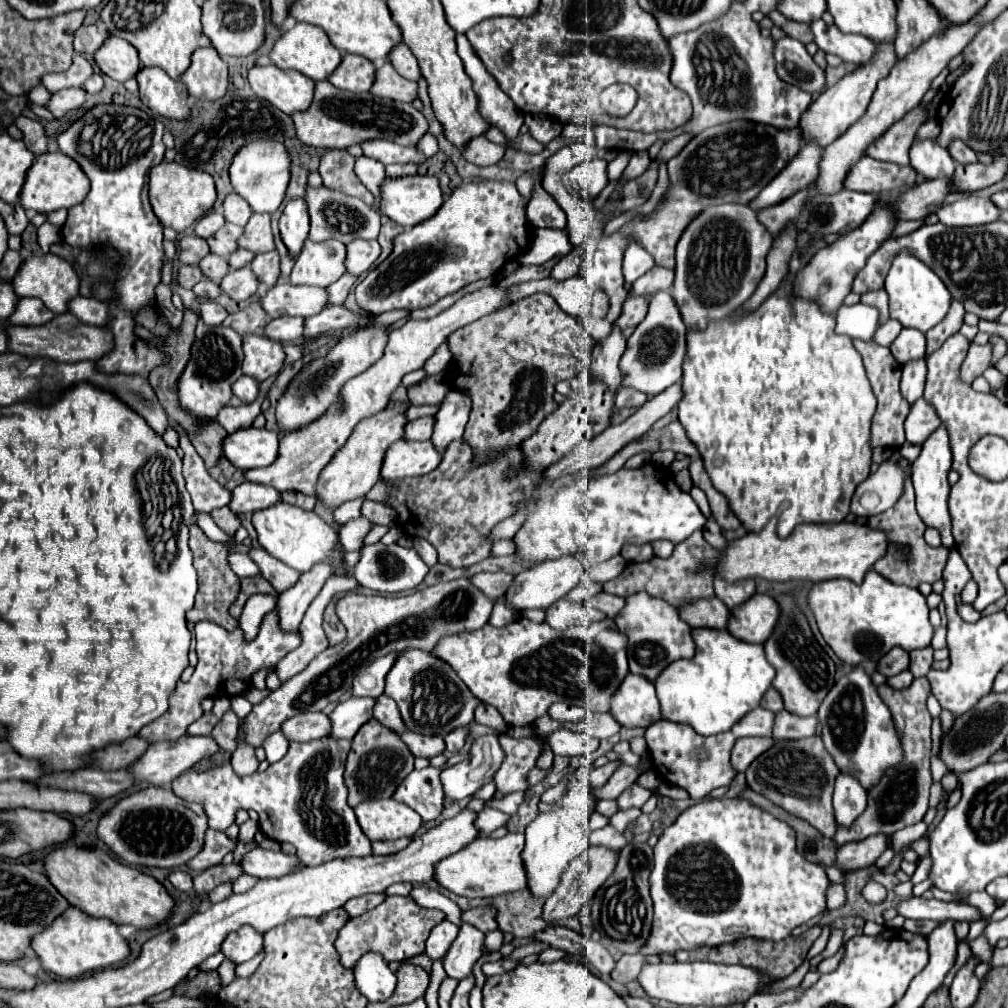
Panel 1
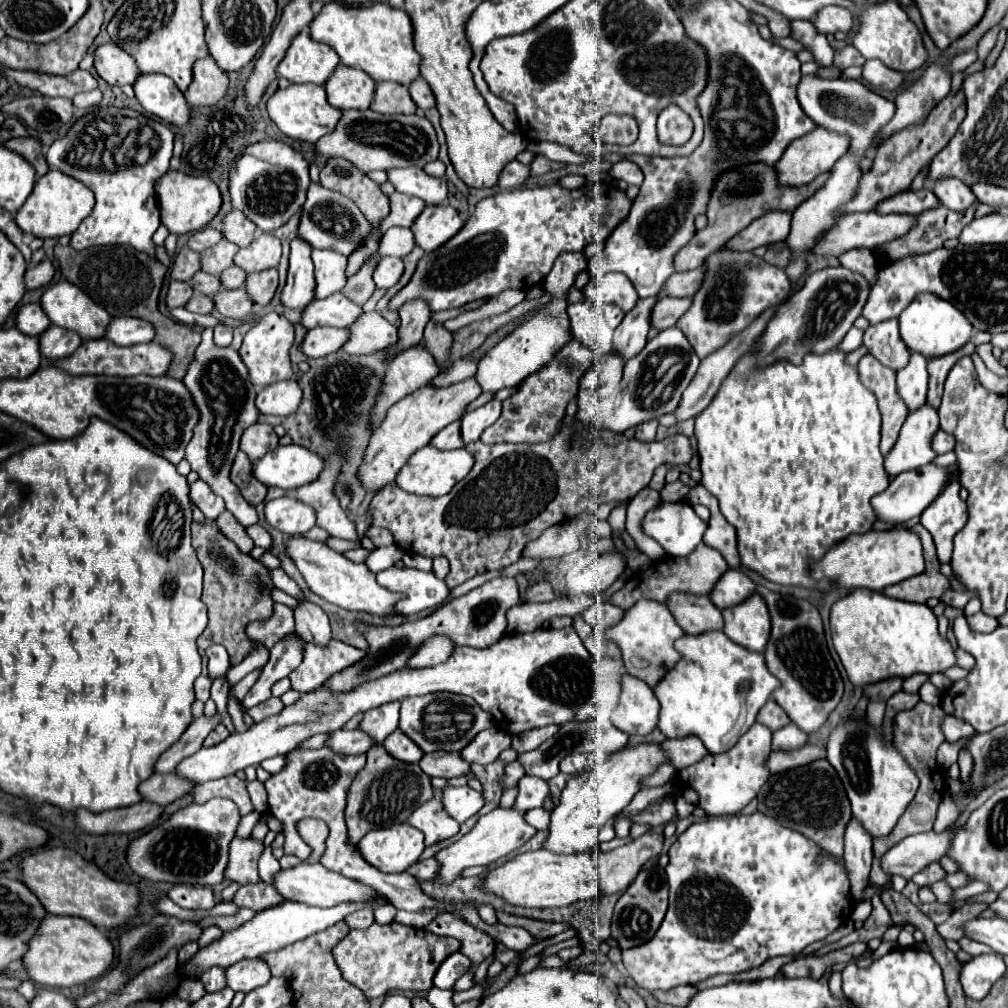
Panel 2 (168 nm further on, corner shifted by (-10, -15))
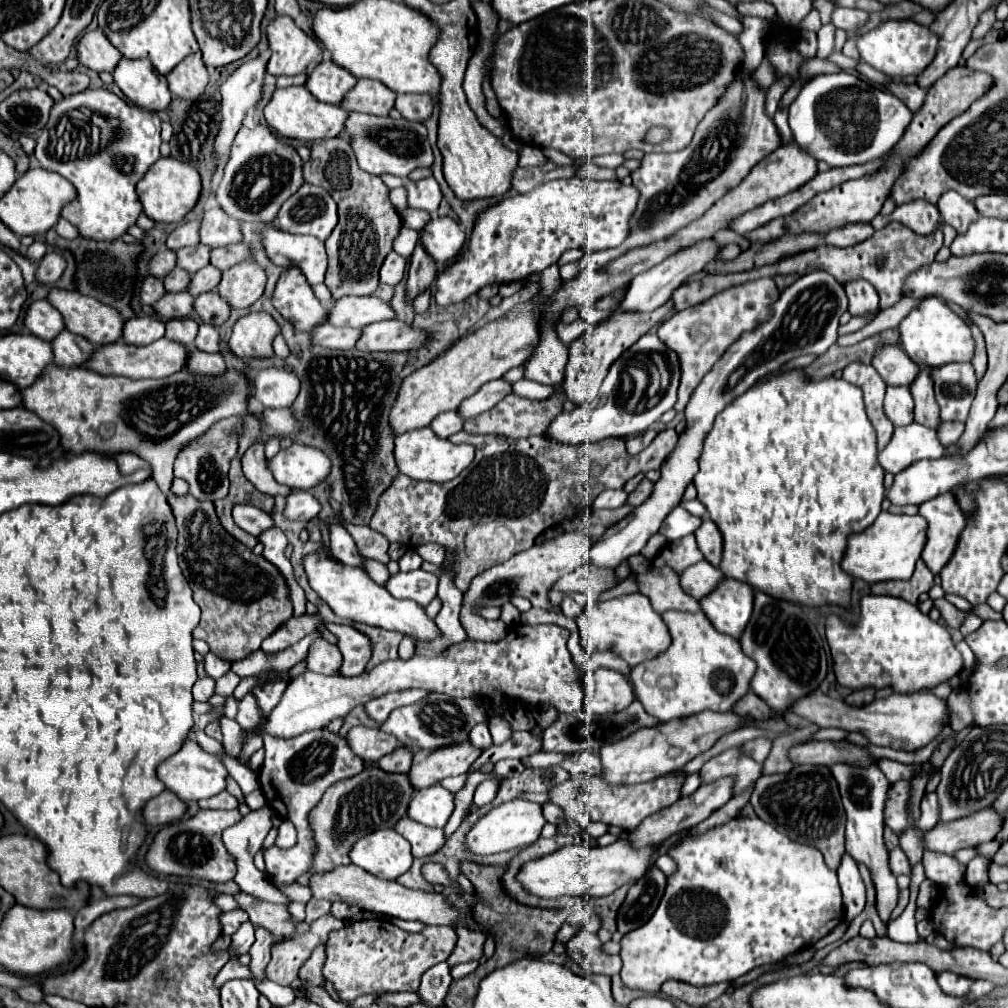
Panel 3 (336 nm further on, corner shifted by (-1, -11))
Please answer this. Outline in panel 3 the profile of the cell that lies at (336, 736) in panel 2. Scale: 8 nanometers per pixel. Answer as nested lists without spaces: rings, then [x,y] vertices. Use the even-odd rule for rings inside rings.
[[[353,727],[347,735],[347,741],[351,745],[351,749],[367,761],[379,761],[383,755],[393,753],[399,747],[405,747],[403,743],[399,743],[399,739],[395,739],[395,735],[387,735],[381,729],[369,729],[369,727]]]

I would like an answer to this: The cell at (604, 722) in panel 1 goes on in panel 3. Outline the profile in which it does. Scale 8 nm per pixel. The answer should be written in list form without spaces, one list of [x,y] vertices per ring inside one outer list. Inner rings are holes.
[[[635,699],[627,711],[611,713],[611,715],[595,715],[587,717],[585,713],[573,713],[573,715],[559,715],[559,719],[543,731],[543,751],[557,751],[557,753],[579,753],[587,749],[599,749],[601,745],[607,745],[617,739],[625,739],[627,735],[643,729],[643,727],[655,727],[657,719],[651,719],[647,711],[643,711],[643,705]]]

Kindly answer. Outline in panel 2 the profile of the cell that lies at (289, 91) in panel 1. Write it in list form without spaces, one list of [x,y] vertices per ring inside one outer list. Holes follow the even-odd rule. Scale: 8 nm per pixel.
[[[288,85],[286,89],[276,89],[276,93],[268,99],[266,109],[270,119],[286,137],[310,141],[310,143],[334,131],[340,119],[340,111],[328,103],[324,87],[320,85]]]

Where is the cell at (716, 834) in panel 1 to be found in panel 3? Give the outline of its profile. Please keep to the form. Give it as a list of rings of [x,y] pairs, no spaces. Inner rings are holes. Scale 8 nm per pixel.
[[[737,817],[737,819],[731,819],[729,823],[725,823],[721,827],[715,827],[711,831],[703,833],[703,835],[683,839],[679,843],[679,847],[669,849],[669,855],[677,863],[677,873],[667,879],[667,889],[665,889],[665,895],[663,895],[657,911],[653,913],[653,917],[643,927],[627,933],[621,939],[621,953],[619,953],[621,959],[623,959],[621,979],[631,989],[641,989],[641,991],[647,991],[647,993],[659,993],[661,985],[669,979],[685,981],[689,985],[699,985],[699,987],[721,983],[721,981],[731,981],[731,979],[737,979],[745,973],[749,973],[755,967],[777,963],[777,961],[785,959],[787,955],[791,955],[795,951],[811,947],[813,943],[817,943],[821,937],[825,937],[831,929],[835,929],[843,921],[843,903],[841,903],[841,889],[839,889],[839,883],[837,883],[837,873],[831,871],[825,865],[821,851],[817,851],[815,847],[809,847],[809,845],[801,845],[797,841],[791,841],[787,835],[779,833],[773,825],[761,821],[759,817],[743,817],[743,819]]]

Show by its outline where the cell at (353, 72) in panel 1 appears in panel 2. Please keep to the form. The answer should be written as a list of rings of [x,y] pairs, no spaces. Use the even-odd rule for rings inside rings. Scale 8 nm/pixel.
[[[340,63],[324,89],[328,93],[328,103],[340,111],[368,109],[374,99],[376,81],[366,71]]]

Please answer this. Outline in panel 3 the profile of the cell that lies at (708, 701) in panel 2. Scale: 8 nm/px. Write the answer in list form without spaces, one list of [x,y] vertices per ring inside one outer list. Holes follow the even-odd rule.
[[[665,611],[661,619],[669,627],[671,647],[663,655],[635,665],[631,671],[633,689],[645,711],[657,717],[659,723],[689,717],[705,709],[719,713],[731,711],[749,691],[755,661],[741,651],[737,639],[715,631],[701,611],[695,615],[687,615],[687,611]]]

